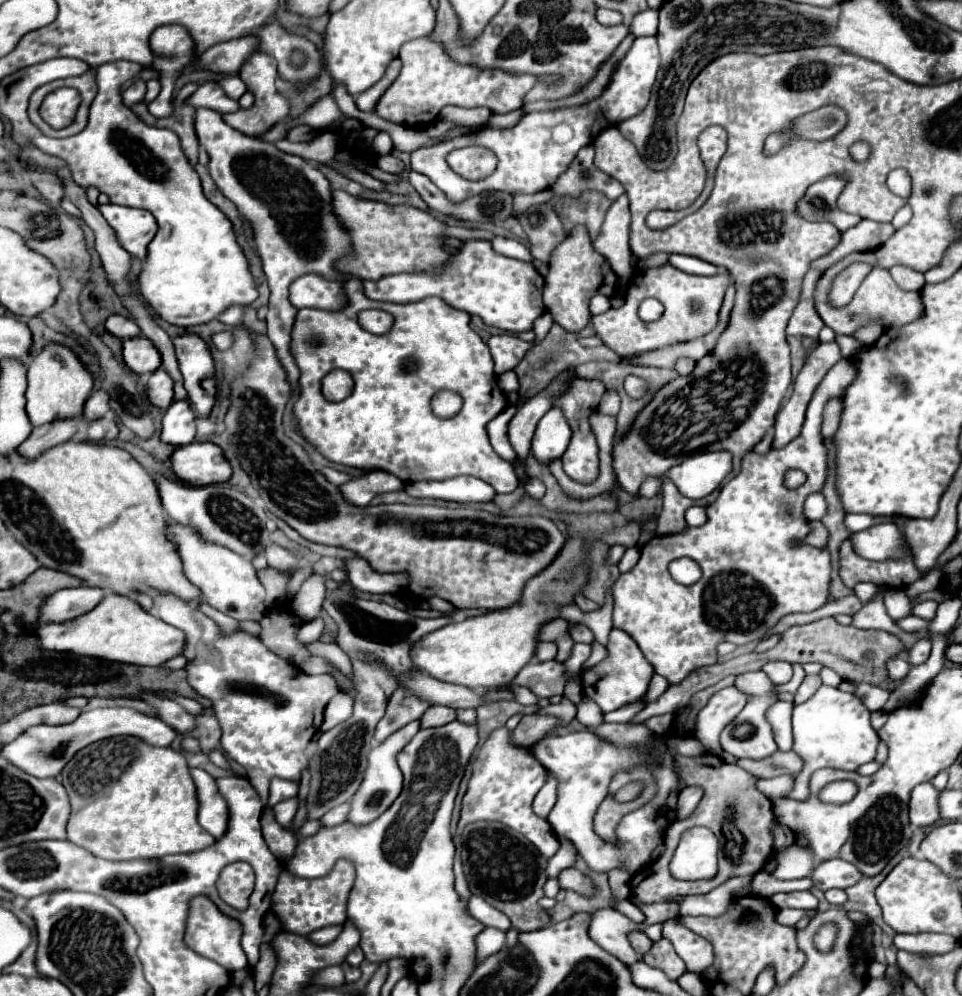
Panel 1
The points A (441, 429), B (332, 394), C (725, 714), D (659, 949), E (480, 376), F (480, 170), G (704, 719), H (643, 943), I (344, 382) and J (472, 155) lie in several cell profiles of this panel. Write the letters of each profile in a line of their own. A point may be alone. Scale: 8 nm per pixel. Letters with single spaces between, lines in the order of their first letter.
A E
B I
C G
D
F J
H

